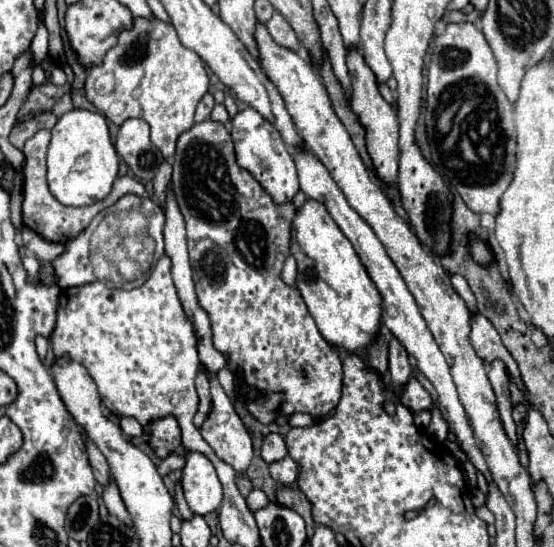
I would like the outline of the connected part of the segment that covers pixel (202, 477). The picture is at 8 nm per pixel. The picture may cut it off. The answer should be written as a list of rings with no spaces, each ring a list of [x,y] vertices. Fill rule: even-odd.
[[[189,453],[183,469],[183,491],[193,513],[207,515],[223,501],[223,485],[213,463],[203,453]]]

